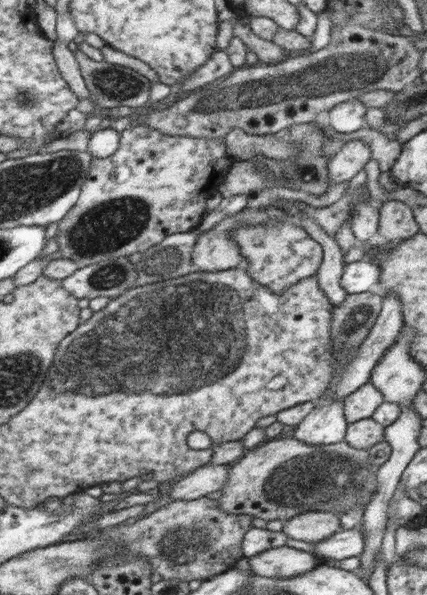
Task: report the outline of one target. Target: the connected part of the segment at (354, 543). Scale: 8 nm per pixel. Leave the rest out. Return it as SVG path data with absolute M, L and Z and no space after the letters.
M355 526L351 530L339 530L329 537L313 543L315 554L319 559L333 558L343 560L350 556L359 556L365 549L365 536L361 526Z

